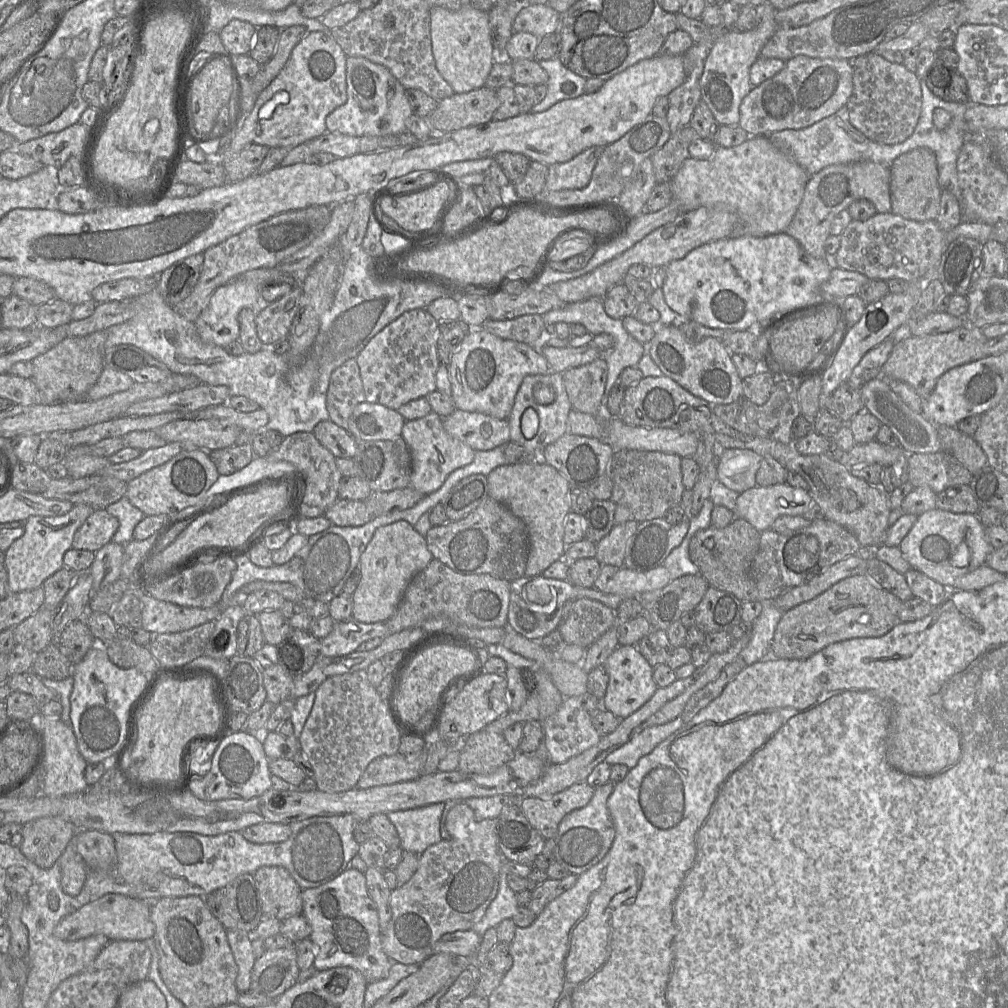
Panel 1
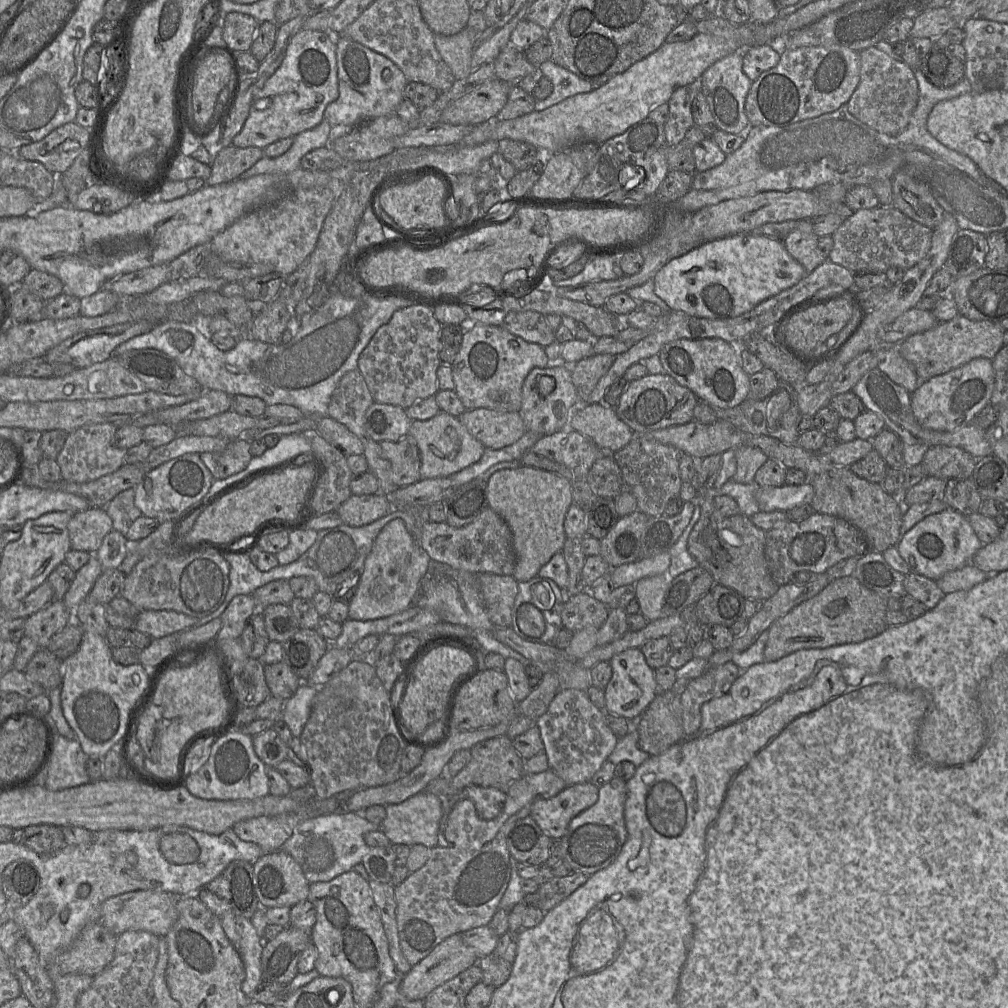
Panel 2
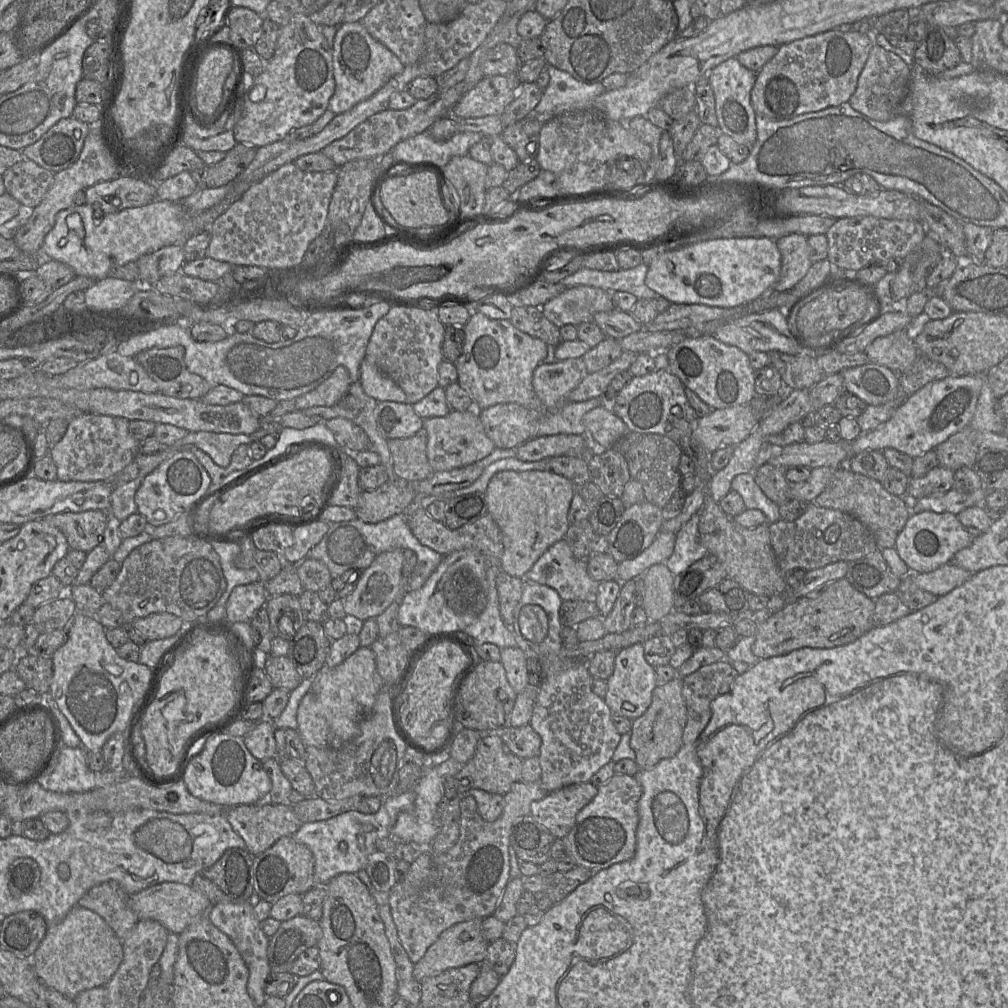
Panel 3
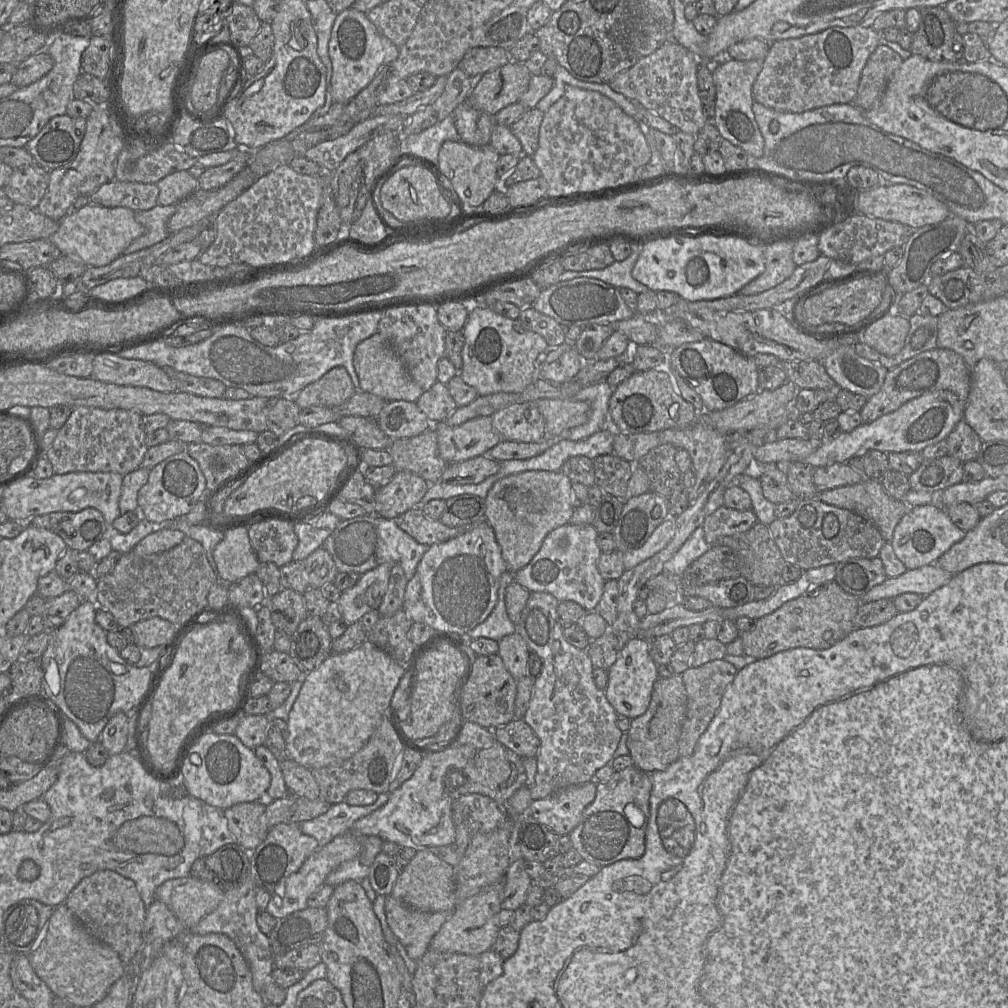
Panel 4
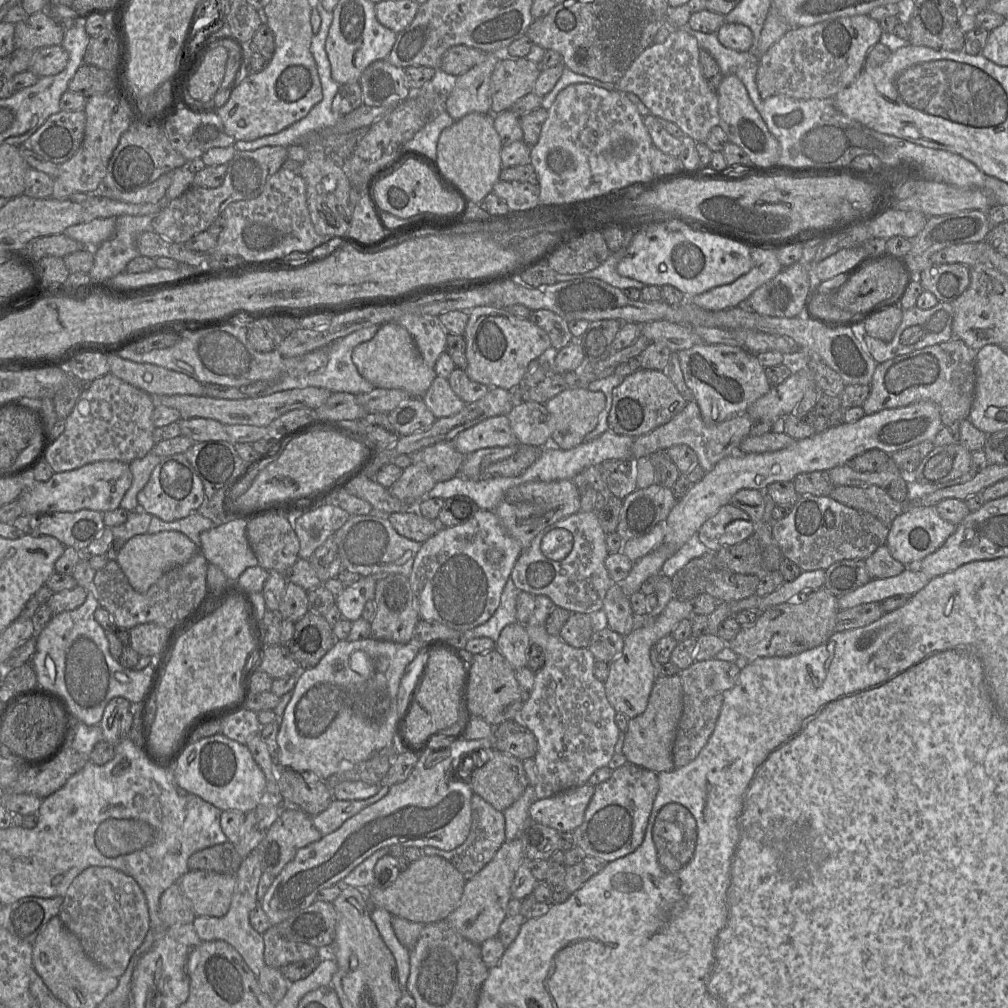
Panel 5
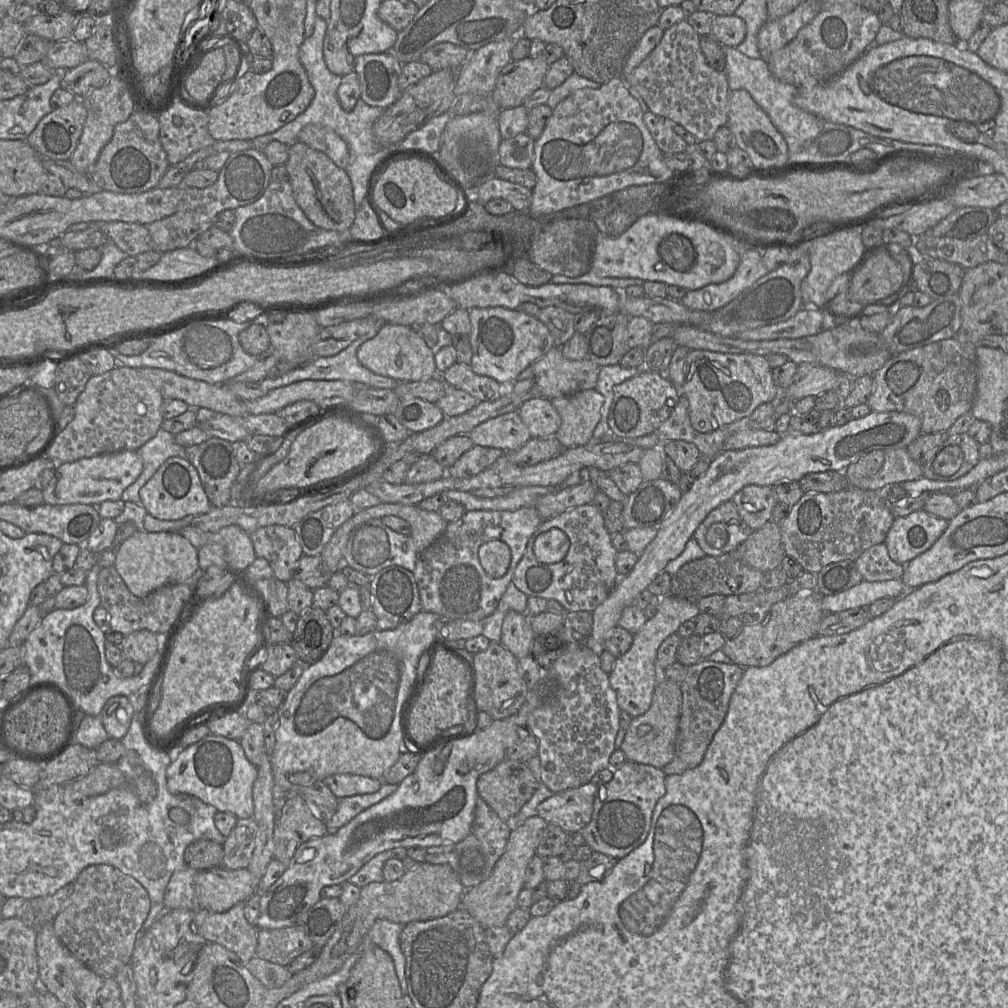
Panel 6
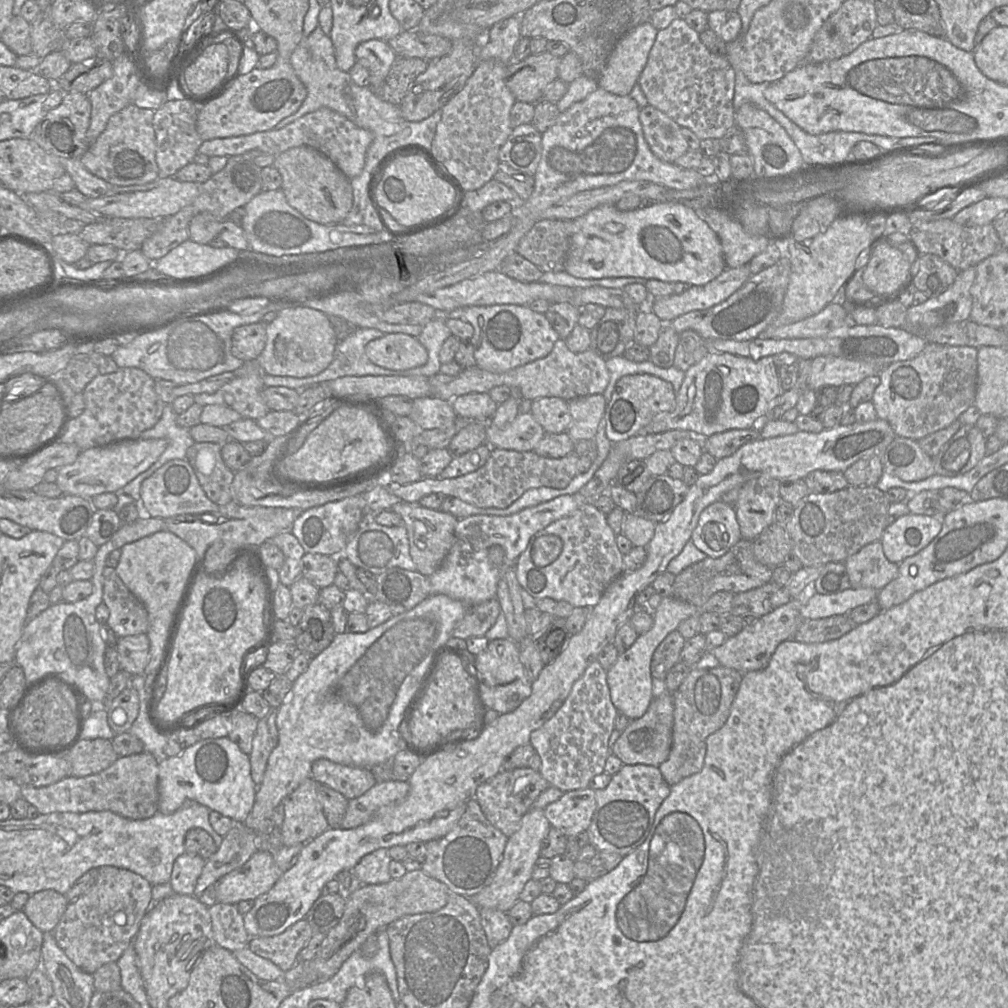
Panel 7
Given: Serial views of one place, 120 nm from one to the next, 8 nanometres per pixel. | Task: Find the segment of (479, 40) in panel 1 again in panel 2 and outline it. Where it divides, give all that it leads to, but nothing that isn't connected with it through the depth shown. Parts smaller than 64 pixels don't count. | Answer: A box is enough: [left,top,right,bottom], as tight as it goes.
[434,28,481,80]

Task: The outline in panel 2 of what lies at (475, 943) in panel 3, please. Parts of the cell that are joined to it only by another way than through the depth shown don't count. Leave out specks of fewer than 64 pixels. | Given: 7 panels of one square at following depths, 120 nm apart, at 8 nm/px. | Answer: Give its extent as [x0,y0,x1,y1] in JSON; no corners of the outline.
[399,934,477,1000]

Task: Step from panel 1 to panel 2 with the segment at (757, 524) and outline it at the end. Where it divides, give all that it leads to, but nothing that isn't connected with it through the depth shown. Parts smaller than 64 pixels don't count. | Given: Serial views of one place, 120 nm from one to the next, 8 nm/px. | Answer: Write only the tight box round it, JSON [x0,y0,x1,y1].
[756,482,814,512]

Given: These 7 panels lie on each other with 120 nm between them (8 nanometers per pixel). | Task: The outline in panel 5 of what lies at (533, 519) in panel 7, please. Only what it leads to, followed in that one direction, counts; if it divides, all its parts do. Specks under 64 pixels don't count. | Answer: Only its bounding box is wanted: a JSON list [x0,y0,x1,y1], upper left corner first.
[409,510,521,631]

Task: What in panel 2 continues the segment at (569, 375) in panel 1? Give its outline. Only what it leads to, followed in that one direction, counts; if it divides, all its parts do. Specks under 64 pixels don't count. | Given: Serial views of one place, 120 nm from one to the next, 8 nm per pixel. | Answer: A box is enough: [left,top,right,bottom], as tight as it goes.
[571,354,615,404]

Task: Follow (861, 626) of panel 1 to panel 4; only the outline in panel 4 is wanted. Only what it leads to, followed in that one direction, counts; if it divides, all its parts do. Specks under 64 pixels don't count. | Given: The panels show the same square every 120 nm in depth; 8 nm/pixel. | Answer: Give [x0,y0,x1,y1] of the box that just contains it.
[740,581,861,660]

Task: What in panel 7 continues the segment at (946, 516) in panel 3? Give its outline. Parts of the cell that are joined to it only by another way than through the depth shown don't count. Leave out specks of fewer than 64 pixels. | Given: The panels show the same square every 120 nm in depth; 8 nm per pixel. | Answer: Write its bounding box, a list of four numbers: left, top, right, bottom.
[881,514,942,565]

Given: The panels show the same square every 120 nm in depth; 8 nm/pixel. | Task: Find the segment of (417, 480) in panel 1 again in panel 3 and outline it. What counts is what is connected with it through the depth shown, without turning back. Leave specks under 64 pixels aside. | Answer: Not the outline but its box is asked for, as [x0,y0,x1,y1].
[423,409,496,472]

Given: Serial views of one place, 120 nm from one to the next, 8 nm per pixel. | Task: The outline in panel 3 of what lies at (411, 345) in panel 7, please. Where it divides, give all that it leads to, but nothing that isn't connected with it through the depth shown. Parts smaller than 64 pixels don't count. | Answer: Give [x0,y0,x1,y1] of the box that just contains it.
[360,358,407,403]

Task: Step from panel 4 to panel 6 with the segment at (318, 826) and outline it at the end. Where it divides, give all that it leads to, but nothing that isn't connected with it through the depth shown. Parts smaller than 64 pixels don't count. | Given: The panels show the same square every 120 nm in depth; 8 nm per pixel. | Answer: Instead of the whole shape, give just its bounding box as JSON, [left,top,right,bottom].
[325,782,397,832]

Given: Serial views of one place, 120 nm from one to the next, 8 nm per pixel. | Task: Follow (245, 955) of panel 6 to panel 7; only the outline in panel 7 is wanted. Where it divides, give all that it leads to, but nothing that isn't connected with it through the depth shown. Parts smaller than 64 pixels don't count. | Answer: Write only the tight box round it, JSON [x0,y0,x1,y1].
[208,902,251,952]

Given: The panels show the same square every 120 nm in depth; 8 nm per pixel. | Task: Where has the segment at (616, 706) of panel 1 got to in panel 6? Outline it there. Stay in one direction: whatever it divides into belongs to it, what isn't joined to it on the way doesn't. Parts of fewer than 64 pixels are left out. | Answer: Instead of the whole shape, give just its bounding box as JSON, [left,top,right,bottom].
[609,594,700,718]

